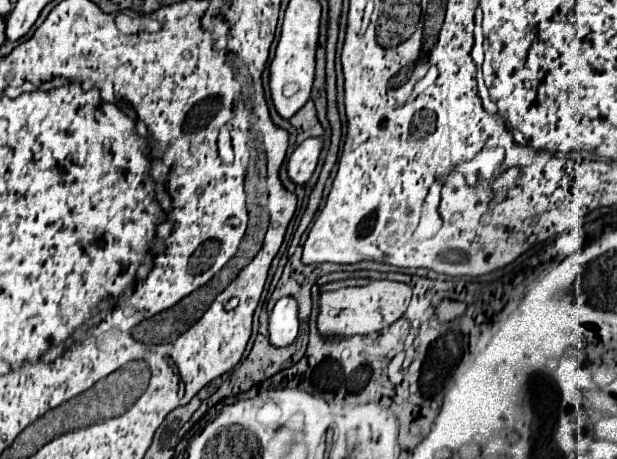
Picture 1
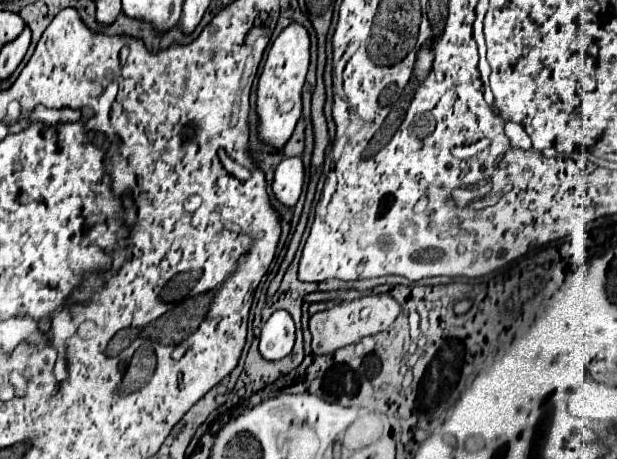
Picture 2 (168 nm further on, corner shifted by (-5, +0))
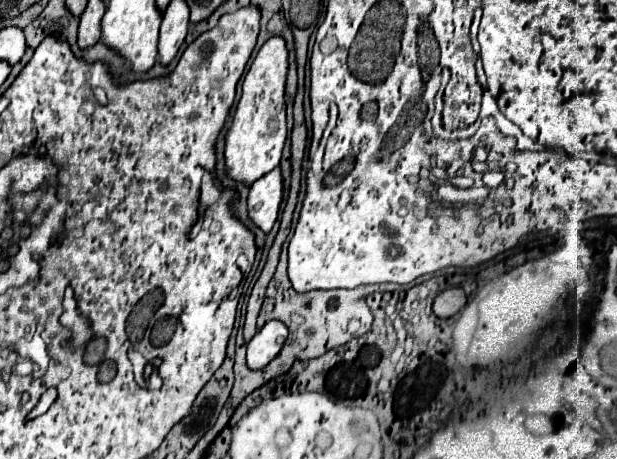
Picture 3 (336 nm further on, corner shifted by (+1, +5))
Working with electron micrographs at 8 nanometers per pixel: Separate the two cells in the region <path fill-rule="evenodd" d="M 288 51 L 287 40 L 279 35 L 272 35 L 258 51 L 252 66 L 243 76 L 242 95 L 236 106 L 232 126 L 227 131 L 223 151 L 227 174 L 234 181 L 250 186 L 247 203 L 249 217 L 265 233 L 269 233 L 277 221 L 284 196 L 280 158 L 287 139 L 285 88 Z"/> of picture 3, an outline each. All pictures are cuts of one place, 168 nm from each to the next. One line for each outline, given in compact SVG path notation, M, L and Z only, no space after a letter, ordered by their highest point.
M272 35L262 45L252 66L243 76L242 95L236 106L230 128L226 134L225 149L223 151L227 174L238 183L252 185L264 174L280 165L283 148L287 137L287 87L288 74L287 40L279 35Z
M280 165L264 174L250 185L248 195L248 212L250 219L265 233L279 217L280 204L284 196L284 178Z

